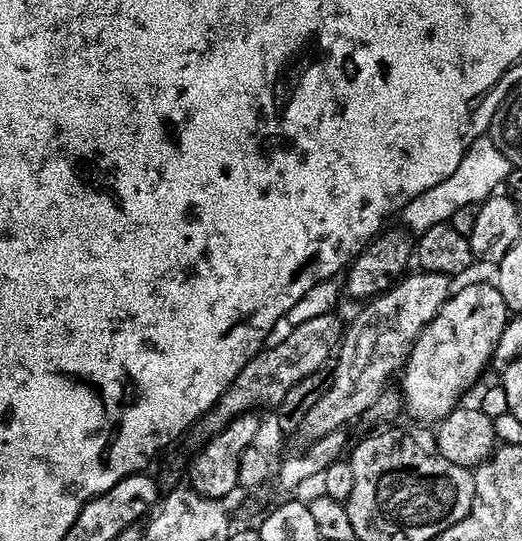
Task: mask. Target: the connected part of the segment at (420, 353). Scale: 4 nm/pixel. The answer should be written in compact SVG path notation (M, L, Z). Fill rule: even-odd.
M466 285L462 290L451 292L444 304L438 309L436 316L422 328L420 335L410 348L410 356L407 357L404 372L401 374L400 388L404 409L414 417L419 417L419 422L437 423L454 410L459 404L465 389L474 385L478 377L478 321L486 317L486 301L482 293L474 285Z

